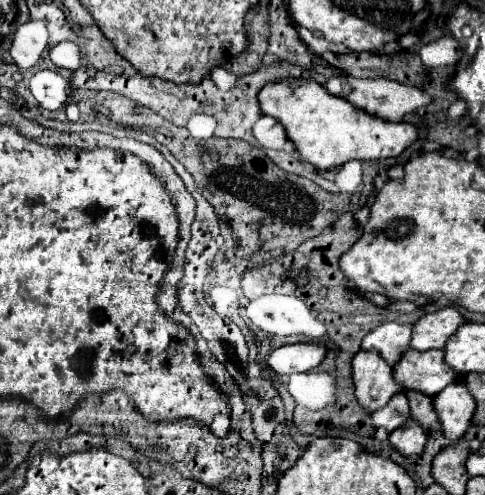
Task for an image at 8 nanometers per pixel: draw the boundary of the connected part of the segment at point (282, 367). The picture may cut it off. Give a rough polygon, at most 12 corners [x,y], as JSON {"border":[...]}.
{"border":[[322,344],[276,348],[268,366],[276,374],[310,372],[326,354]]}

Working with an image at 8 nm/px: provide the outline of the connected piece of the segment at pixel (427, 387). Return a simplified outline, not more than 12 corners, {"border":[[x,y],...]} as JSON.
{"border":[[408,350],[394,366],[406,390],[436,396],[456,380],[442,350]]}

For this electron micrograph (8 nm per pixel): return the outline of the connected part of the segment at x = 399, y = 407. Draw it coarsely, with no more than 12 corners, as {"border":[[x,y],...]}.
{"border":[[402,392],[372,412],[372,424],[388,432],[410,418]]}

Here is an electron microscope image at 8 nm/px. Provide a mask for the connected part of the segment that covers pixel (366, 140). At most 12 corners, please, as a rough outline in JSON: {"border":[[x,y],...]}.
{"border":[[314,80],[258,92],[304,162],[332,170],[402,154],[416,128]]}

